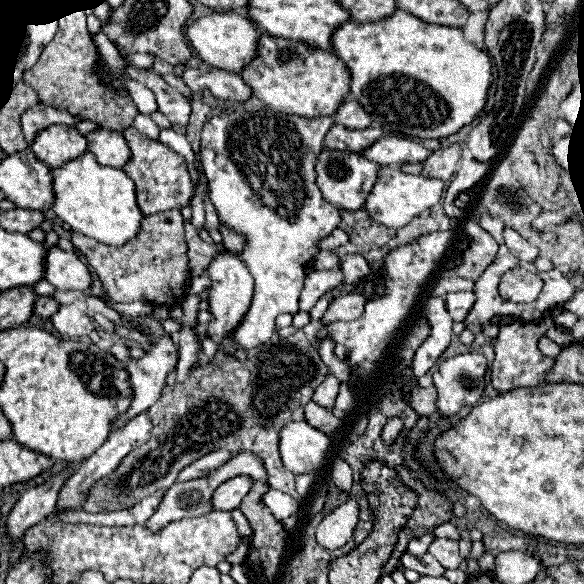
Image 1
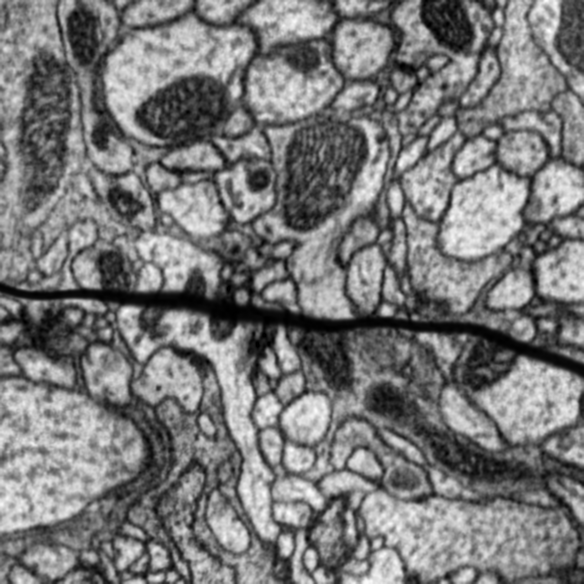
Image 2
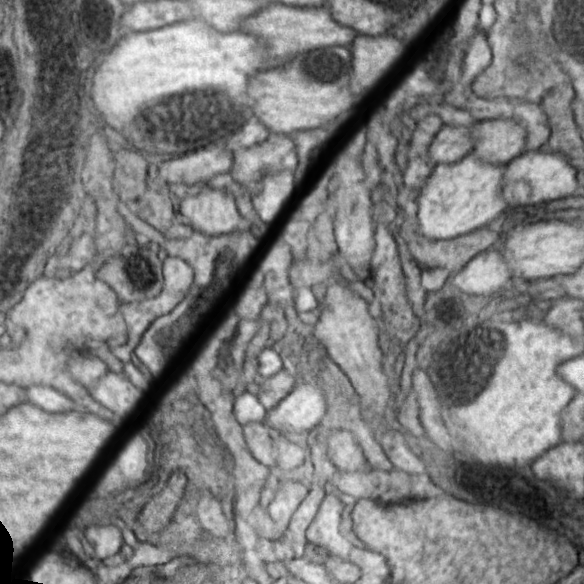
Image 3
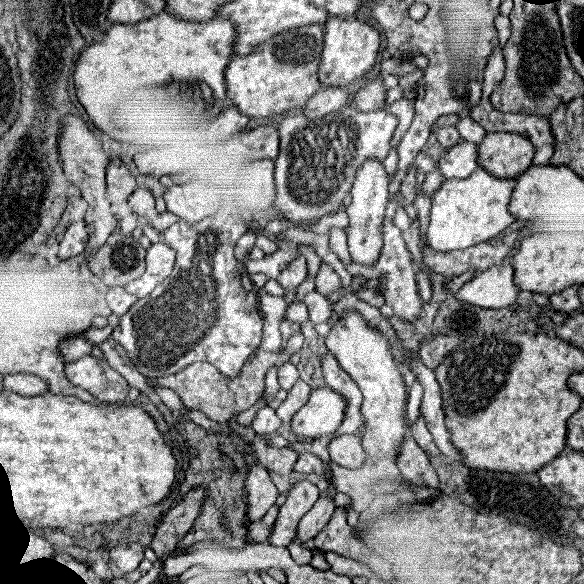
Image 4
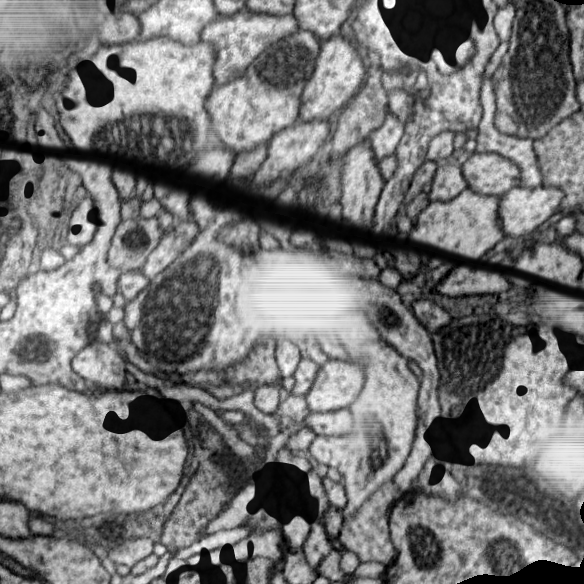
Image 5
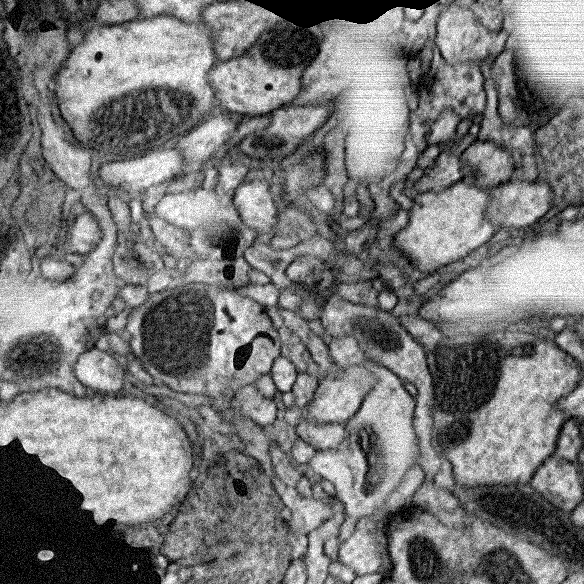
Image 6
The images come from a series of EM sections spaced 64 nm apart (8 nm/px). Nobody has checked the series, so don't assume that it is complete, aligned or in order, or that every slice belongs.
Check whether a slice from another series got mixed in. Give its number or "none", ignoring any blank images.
none

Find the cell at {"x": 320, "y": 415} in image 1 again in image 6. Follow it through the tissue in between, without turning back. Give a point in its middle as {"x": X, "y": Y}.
{"x": 307, "y": 384}

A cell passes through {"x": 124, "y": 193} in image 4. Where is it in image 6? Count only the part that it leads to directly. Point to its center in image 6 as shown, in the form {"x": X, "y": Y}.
{"x": 119, "y": 209}

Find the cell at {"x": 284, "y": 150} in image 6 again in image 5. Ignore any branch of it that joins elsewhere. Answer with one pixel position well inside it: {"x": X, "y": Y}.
{"x": 294, "y": 148}

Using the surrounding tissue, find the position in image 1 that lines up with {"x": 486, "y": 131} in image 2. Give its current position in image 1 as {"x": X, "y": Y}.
{"x": 102, "y": 127}

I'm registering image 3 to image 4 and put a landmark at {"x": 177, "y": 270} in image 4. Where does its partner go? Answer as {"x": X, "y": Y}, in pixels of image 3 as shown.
{"x": 199, "y": 287}

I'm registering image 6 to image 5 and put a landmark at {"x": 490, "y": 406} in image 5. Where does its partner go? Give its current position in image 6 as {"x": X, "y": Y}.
{"x": 486, "y": 425}

